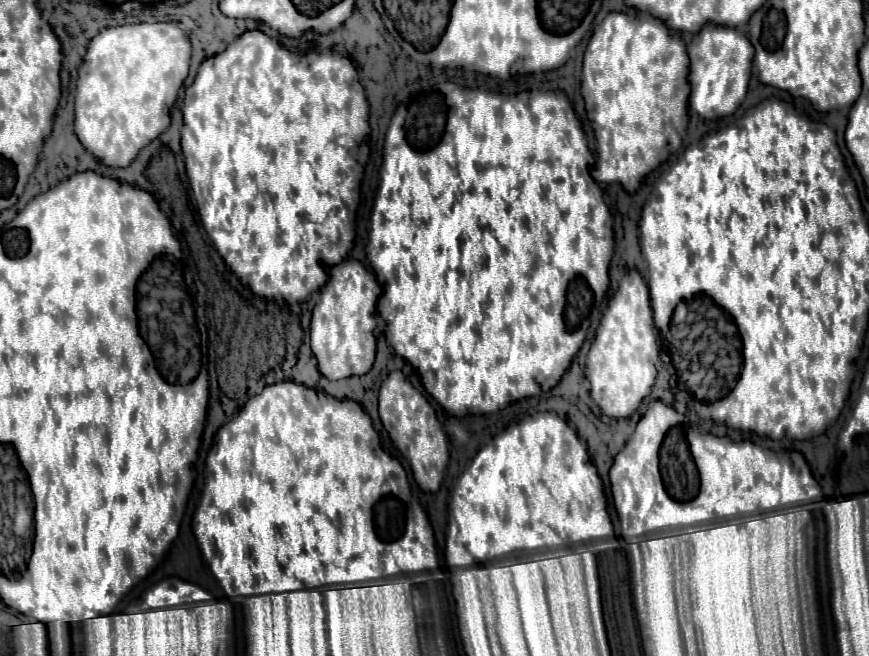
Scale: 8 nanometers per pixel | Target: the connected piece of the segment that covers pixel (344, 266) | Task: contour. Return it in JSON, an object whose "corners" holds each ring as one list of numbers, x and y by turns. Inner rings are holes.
{"corners":[[357,259,331,265,327,275,329,281,311,315,311,349,319,361,319,371,327,379,365,375,375,361,377,339,373,331,377,325,377,299,381,295,381,285,375,273,365,269]]}

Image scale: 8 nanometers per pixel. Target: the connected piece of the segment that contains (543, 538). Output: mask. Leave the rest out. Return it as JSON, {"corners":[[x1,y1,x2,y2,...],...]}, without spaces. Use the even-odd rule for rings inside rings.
{"corners":[[547,411,525,416,491,437,469,469,457,479,451,495,445,557,449,567,469,567,511,551,565,547,605,537,613,537,613,525,597,467,591,463,577,431,557,413]]}

